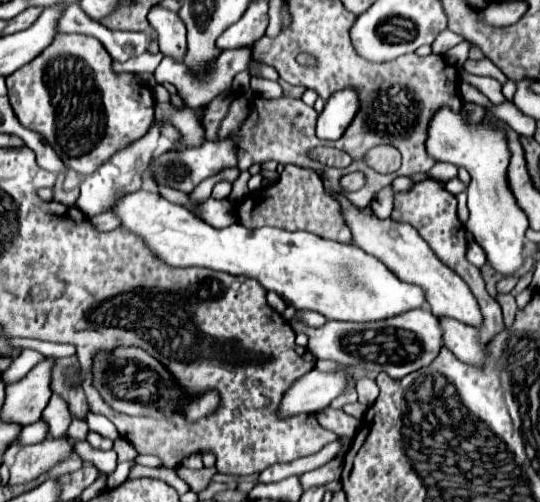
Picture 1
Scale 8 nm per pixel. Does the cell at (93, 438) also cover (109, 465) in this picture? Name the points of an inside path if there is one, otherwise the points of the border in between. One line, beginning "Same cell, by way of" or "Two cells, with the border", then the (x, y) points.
Two cells, with the border (86, 440), (88, 441), (89, 446), (92, 446), (94, 449), (101, 449), (104, 451), (113, 450)

